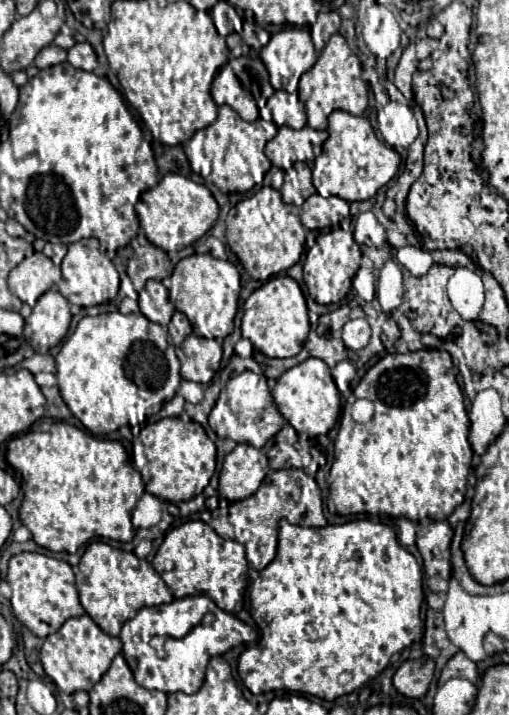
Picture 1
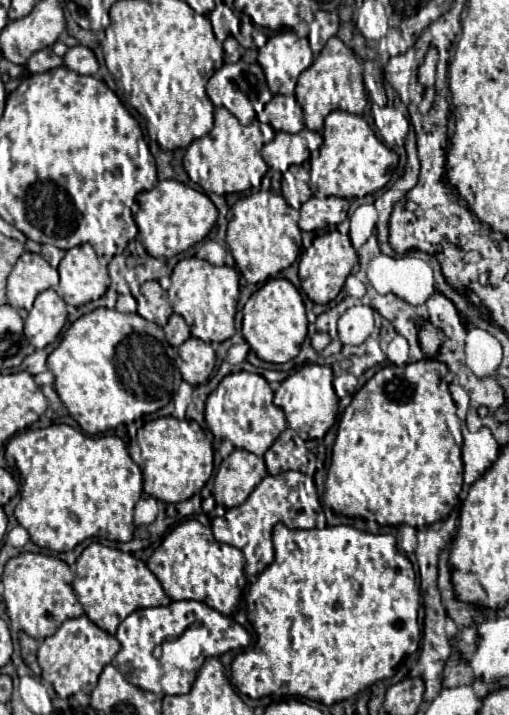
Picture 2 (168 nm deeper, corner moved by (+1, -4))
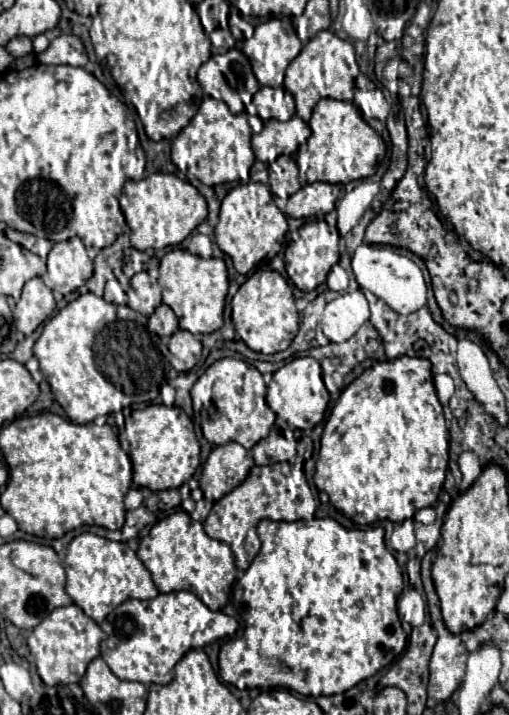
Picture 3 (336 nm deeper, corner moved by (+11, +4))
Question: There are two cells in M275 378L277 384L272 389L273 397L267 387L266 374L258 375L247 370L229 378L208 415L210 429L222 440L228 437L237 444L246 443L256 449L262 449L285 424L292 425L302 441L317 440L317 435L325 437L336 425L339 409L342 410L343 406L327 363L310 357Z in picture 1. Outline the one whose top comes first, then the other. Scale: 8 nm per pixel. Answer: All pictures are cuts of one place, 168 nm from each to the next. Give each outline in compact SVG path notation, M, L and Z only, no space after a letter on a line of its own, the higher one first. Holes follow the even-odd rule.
M310 357L275 378L277 384L272 389L273 400L288 424L295 428L299 440L317 440L317 435L325 437L336 425L339 409L342 410L343 406L343 402L339 401L339 388L331 377L327 363Z
M243 371L237 377L229 378L220 391L208 415L208 424L222 440L228 437L237 444L246 443L256 449L262 449L285 424L288 424L271 397L266 374Z

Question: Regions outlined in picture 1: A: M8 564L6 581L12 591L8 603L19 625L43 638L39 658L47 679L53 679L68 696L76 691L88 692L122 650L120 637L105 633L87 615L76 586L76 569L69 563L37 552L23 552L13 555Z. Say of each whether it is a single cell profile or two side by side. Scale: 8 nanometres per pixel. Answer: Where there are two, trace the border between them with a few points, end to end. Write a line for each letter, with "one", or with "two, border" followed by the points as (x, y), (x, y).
A: two, border (86, 612), (68, 618), (44, 640)

